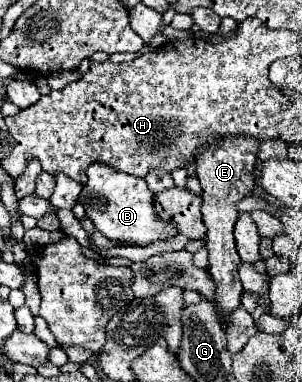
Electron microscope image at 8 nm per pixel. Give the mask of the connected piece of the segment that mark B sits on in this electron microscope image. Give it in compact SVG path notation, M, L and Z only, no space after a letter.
M92 164L88 168L88 182L84 184L78 202L84 206L86 216L94 222L96 230L122 246L148 246L152 242L178 236L176 224L172 220L164 222L156 214L154 194L148 190L144 178L114 172L104 164Z

